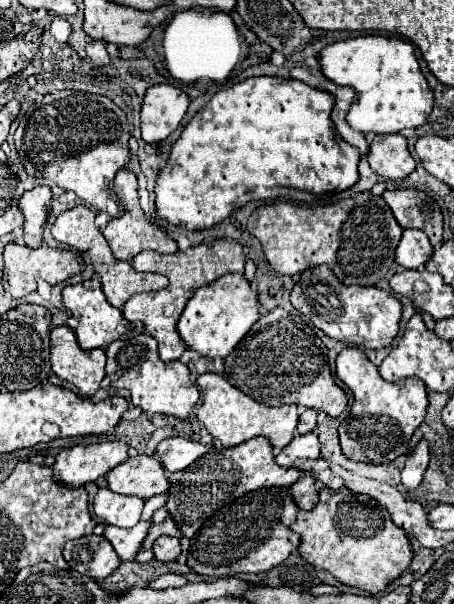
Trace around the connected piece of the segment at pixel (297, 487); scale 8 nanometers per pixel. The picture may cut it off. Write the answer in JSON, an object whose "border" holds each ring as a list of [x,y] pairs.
{"border":[[[306,473],[300,481],[296,481],[292,485],[292,493],[294,493],[294,501],[298,501],[298,507],[302,511],[314,509],[314,505],[318,503],[318,485],[314,475]]]}

